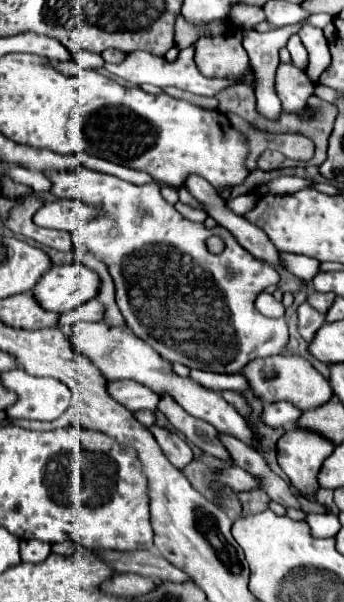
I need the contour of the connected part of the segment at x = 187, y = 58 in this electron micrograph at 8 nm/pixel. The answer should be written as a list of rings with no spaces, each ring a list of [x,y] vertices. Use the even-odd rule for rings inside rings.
[[[195,45],[183,49],[179,53],[179,59],[175,63],[163,63],[163,57],[155,57],[147,51],[135,51],[135,53],[129,53],[127,59],[119,65],[113,65],[113,63],[105,63],[105,69],[133,85],[141,85],[141,83],[151,83],[151,85],[157,85],[157,87],[179,87],[179,89],[185,89],[185,91],[191,91],[195,95],[205,95],[205,97],[215,97],[219,91],[223,91],[225,87],[229,85],[235,85],[237,79],[209,79],[205,75],[201,75],[201,71],[197,69],[195,65]]]

